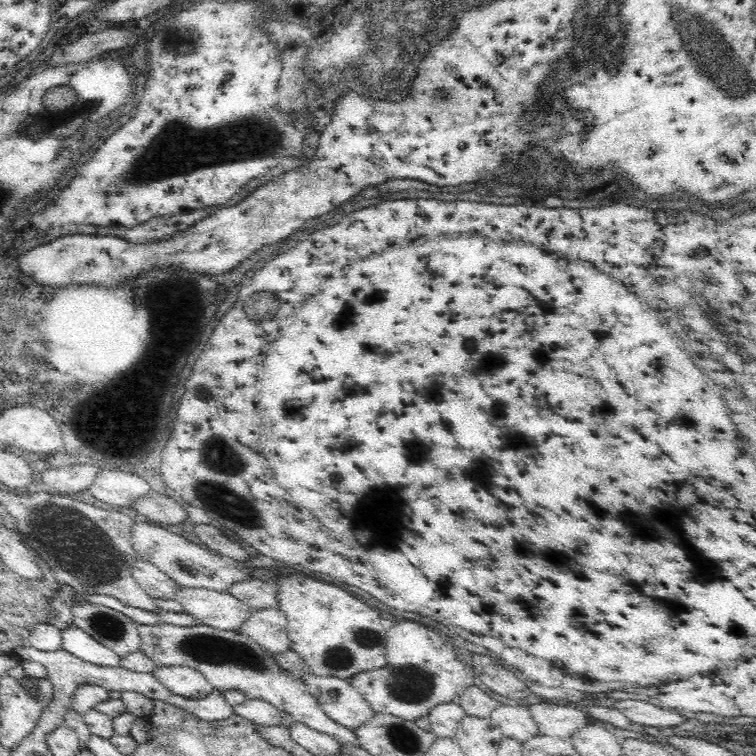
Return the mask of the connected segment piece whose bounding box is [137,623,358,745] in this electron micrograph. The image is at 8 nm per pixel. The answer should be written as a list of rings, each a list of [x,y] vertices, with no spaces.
[[[198,623],[194,626],[137,625],[137,629],[141,640],[138,648],[155,667],[192,668],[200,672],[214,689],[236,690],[247,699],[266,701],[281,714],[290,715],[294,722],[329,734],[339,743],[358,745],[352,730],[328,718],[300,678],[282,669],[272,654],[239,630],[220,630]]]

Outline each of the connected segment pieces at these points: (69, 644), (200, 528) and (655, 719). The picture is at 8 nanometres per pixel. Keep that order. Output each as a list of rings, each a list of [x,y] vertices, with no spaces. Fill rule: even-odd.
[[[76,625],[62,628],[61,635],[60,649],[66,650],[72,656],[96,666],[120,667],[121,658],[114,651],[94,641],[88,633],[78,629]]]
[[[200,524],[194,526],[194,534],[206,544],[208,550],[227,560],[244,561],[250,558],[250,555],[242,549],[240,543],[236,543],[228,533],[218,527]]]
[[[620,700],[614,702],[614,708],[622,712],[630,722],[640,724],[640,726],[654,726],[654,728],[668,728],[668,726],[678,726],[684,718],[674,712],[666,712],[662,708],[656,708],[648,702],[640,700]]]

